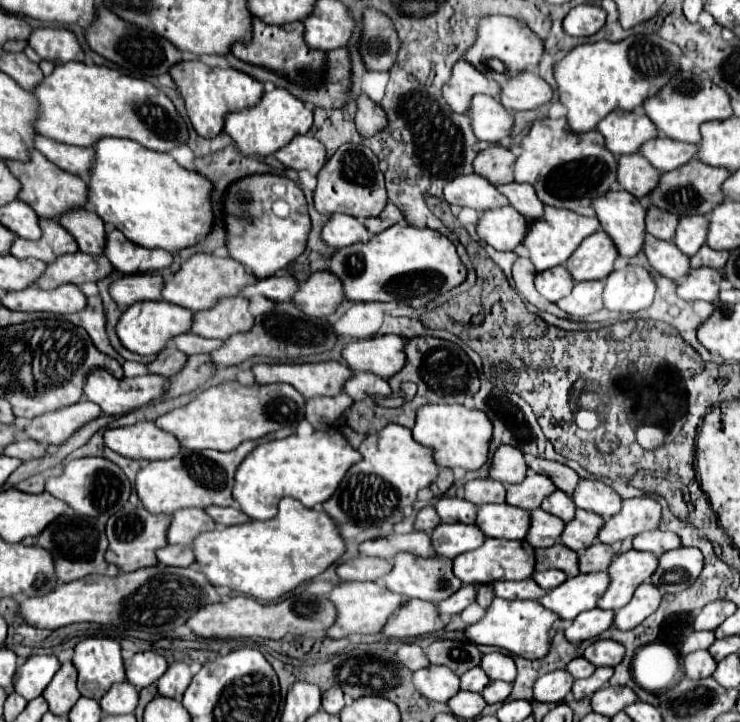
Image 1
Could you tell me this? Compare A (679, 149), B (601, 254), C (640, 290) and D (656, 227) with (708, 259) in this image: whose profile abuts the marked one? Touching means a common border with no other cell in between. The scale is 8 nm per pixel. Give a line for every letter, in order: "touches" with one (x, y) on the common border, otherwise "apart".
A: apart
B: apart
C: apart
D: apart

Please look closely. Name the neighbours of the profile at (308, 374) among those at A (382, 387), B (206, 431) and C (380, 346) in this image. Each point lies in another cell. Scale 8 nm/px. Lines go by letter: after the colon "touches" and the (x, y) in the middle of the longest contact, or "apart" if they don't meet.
A: touches (345, 380)
B: touches (285, 383)
C: touches (347, 365)

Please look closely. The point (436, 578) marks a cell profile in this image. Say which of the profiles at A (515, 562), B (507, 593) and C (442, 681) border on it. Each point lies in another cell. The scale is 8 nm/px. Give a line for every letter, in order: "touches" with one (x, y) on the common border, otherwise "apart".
A: touches (455, 574)
B: apart
C: apart

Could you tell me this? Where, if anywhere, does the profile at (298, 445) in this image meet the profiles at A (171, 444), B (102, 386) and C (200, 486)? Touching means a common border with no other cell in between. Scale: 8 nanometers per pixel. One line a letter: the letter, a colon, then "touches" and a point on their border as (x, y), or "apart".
A: apart
B: apart
C: touches (234, 475)

